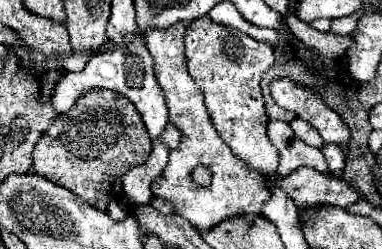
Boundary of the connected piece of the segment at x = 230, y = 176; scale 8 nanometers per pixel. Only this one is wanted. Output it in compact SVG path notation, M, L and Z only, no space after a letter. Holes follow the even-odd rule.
M183 22L175 24L169 30L151 30L145 36L147 50L153 56L155 80L159 82L165 96L165 104L169 108L169 122L181 132L181 142L175 150L169 152L169 162L161 176L153 180L151 192L155 198L163 198L165 202L169 202L173 206L173 212L187 218L197 232L207 232L229 218L241 214L259 214L261 204L269 200L271 192L267 190L267 178L259 172L253 172L239 158L235 158L229 146L225 146L225 142L213 128L203 102L203 92L197 88L197 84L187 72L183 36ZM197 166L207 166L211 170L209 186L199 186L193 180L191 174Z

